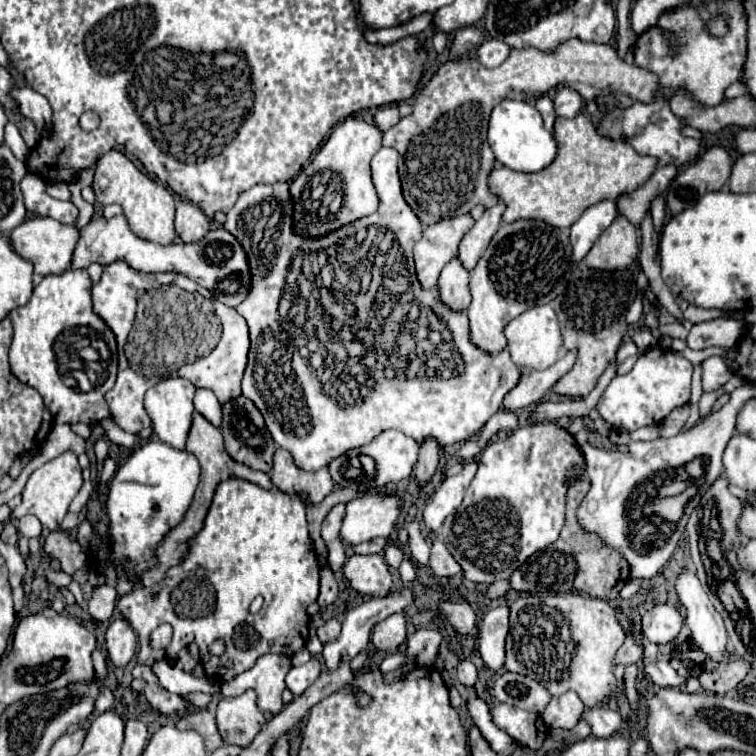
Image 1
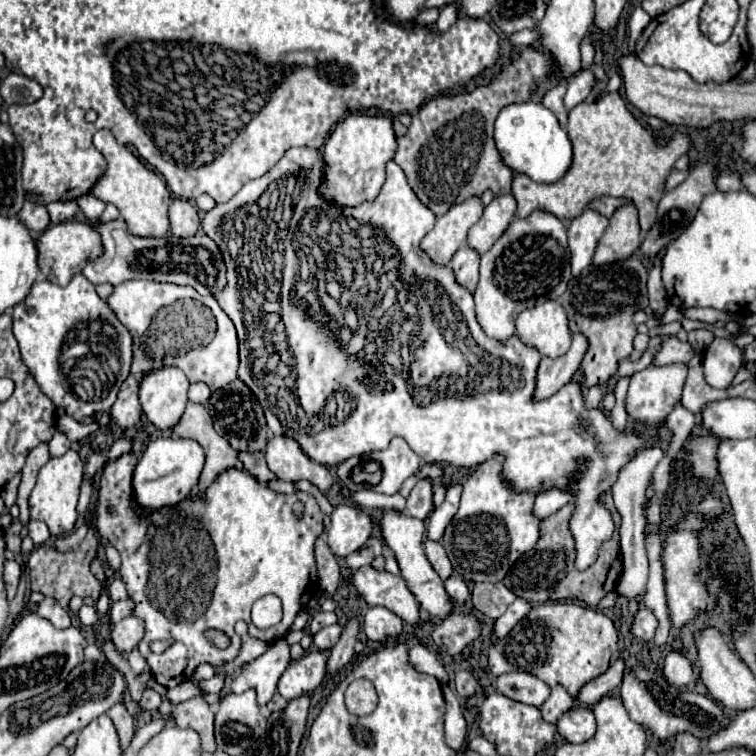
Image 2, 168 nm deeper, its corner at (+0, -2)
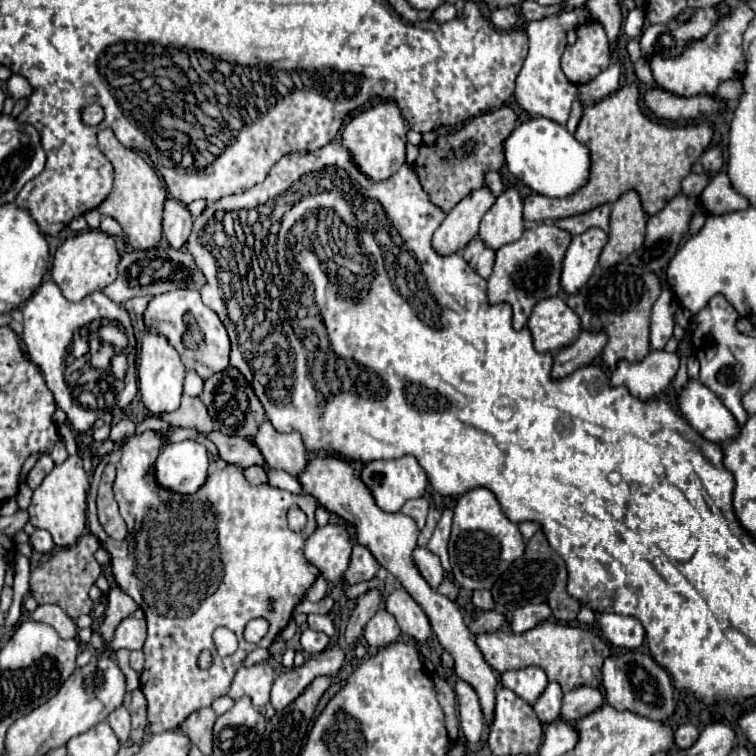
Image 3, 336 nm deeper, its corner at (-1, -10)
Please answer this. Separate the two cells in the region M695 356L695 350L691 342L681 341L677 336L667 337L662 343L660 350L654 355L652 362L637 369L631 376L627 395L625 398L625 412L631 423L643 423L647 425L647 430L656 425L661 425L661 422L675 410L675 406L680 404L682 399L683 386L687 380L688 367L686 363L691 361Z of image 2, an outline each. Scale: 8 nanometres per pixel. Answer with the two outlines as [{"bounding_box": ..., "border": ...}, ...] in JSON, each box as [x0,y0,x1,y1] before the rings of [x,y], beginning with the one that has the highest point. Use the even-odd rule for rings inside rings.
[{"bounding_box":[652,336,695,365],"border":[[[677,336],[667,337],[662,343],[660,350],[654,355],[652,364],[654,365],[669,365],[673,363],[689,363],[691,358],[695,356],[695,350],[691,342],[681,341]]]},{"bounding_box":[625,363,688,430],"border":[[[673,363],[669,365],[647,365],[637,369],[631,376],[627,395],[625,398],[625,412],[631,423],[643,423],[647,425],[647,430],[656,425],[661,425],[661,422],[675,410],[675,406],[680,404],[682,399],[683,386],[687,380],[688,367],[685,363]]]}]

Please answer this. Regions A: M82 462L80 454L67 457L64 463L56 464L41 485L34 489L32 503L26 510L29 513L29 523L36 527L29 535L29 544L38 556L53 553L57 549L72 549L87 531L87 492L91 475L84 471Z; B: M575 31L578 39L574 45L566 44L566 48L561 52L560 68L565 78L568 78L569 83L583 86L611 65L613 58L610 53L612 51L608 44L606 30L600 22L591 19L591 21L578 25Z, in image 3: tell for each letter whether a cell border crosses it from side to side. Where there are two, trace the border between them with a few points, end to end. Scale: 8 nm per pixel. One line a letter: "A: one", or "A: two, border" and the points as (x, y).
A: two, border (36, 528), (47, 530), (57, 548)
B: one

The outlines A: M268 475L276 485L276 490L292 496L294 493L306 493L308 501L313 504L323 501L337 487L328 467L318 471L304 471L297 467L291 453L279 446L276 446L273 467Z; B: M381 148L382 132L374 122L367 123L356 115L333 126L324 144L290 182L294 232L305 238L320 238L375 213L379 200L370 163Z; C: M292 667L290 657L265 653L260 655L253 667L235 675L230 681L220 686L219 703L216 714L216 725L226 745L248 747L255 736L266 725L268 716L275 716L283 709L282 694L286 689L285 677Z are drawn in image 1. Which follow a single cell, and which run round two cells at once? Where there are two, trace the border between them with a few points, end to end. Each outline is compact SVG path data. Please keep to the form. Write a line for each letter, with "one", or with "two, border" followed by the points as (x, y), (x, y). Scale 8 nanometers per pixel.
A: one
B: one
C: two, border (220, 697), (236, 696), (250, 688), (255, 693), (256, 703), (268, 715)

